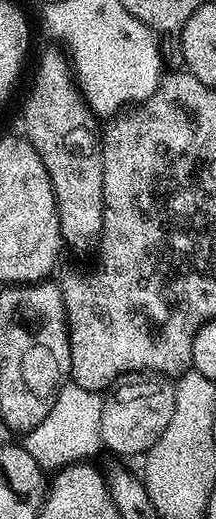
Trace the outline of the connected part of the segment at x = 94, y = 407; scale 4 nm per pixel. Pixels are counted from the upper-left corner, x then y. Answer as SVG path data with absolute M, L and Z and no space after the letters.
M73 383L65 385L44 421L23 436L22 446L45 471L57 471L72 463L91 460L91 455L98 454L104 447L103 404L103 398L97 392L82 389Z

